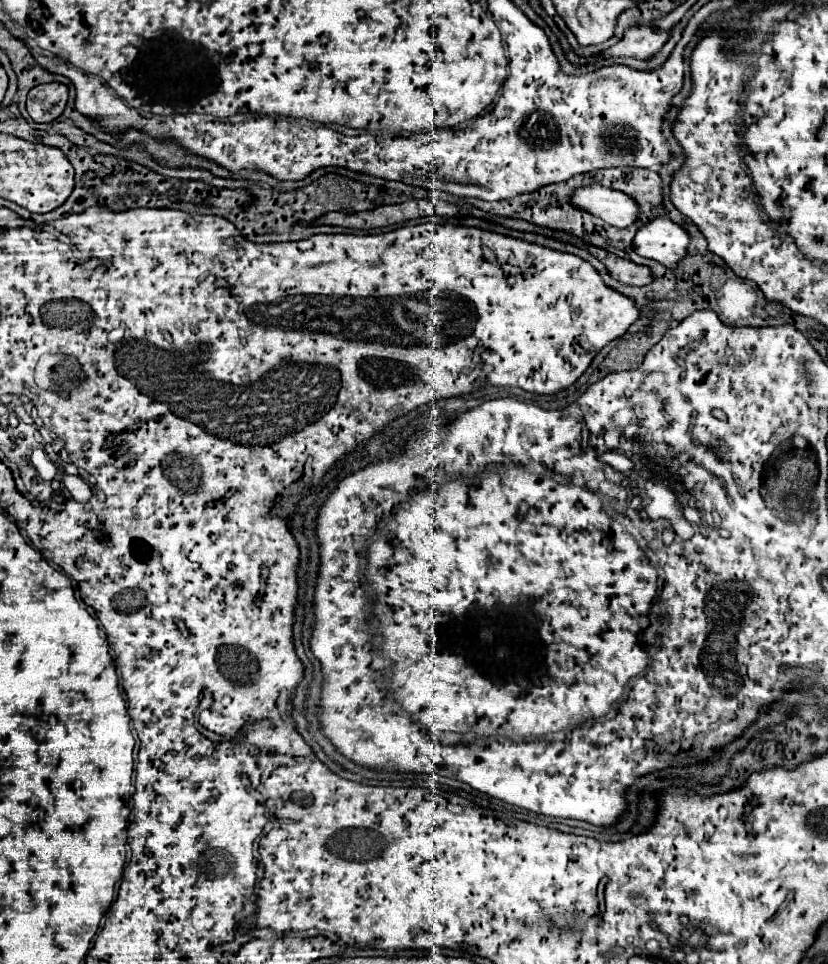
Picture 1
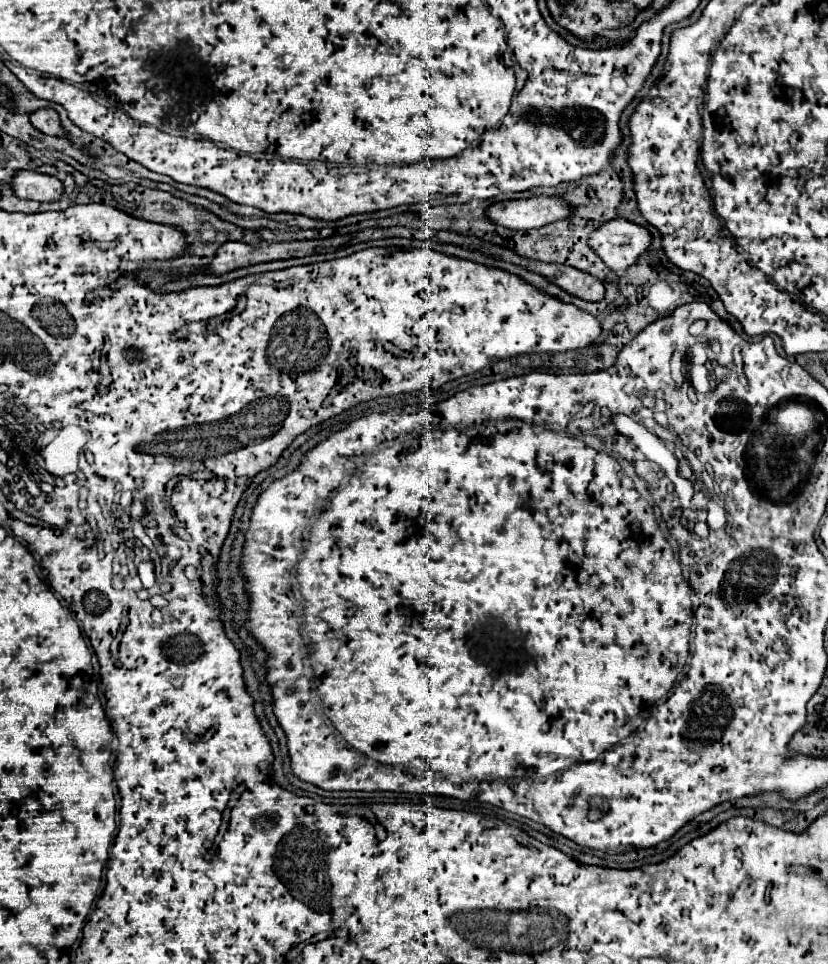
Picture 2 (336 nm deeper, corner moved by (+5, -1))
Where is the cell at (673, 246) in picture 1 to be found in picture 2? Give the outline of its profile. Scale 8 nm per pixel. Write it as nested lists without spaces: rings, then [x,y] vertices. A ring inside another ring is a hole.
[[[617,217],[601,225],[601,229],[589,237],[589,245],[597,249],[597,255],[609,269],[623,273],[637,263],[641,253],[649,249],[651,233],[643,225]]]

